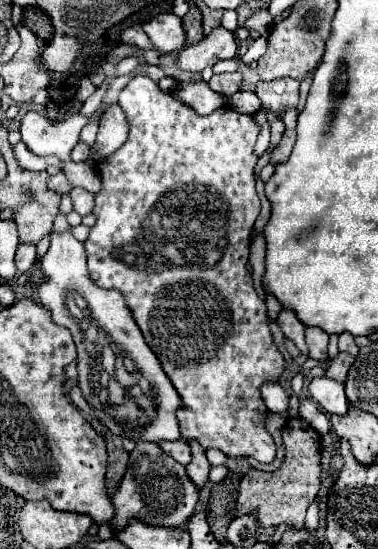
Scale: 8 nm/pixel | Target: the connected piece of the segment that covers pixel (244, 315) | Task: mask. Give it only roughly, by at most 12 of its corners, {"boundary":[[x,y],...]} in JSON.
{"boundary":[[149,75],[99,163],[89,275],[181,397],[181,439],[275,459],[247,269],[255,115]]}

